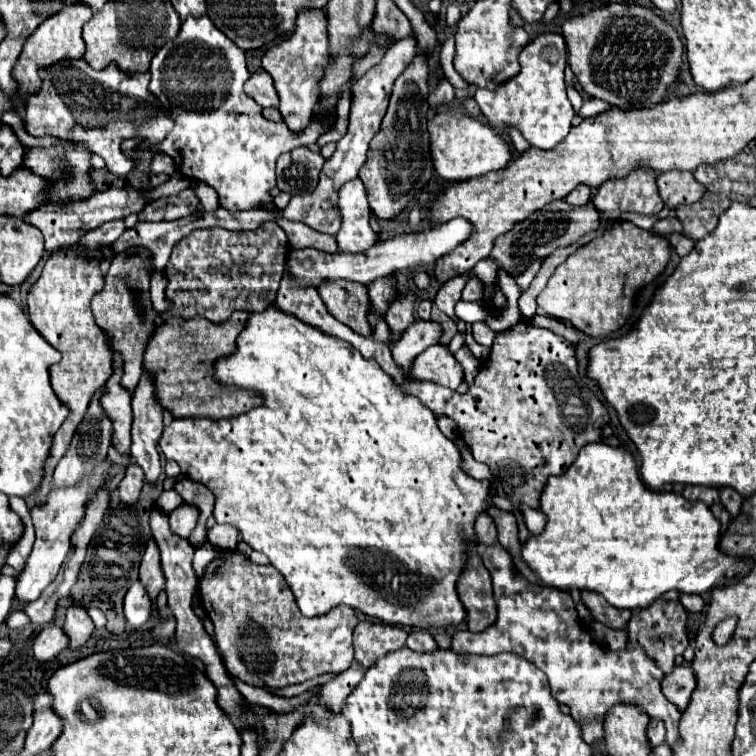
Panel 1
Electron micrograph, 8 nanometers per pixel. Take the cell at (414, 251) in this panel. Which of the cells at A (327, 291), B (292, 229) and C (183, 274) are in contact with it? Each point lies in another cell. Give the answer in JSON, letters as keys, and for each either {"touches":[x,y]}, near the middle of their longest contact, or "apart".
{"A":{"touches":[342,278]},"B":{"touches":[315,248]},"C":{"touches":[287,259]}}

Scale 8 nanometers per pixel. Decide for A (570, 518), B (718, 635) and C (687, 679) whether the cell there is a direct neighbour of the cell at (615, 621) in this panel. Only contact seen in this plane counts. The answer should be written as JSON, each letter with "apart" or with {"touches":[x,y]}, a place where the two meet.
{"A":{"touches":[607,601]},"B":"apart","C":"apart"}

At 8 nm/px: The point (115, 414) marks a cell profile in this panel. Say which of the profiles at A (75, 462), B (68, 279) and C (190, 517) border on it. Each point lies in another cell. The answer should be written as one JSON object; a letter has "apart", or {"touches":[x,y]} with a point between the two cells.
{"A":{"touches":[107,416]},"B":{"touches":[112,368]},"C":"apart"}

